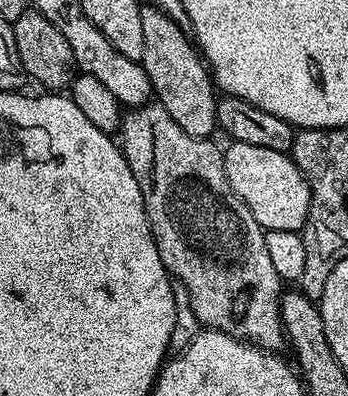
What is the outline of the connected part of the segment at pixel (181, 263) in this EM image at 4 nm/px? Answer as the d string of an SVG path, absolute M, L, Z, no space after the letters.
M148 101L141 107L130 108L121 119L121 136L122 135L121 150L123 156L127 158L129 169L133 169L133 177L137 177L137 185L141 189L141 197L145 201L145 213L149 217L149 225L151 226L151 232L155 238L157 251L161 253L161 261L165 265L167 274L171 276L172 280L174 280L182 290L183 287L187 290L187 299L191 302L189 311L193 316L194 322L212 331L223 331L227 335L246 337L254 346L268 353L282 352L282 347L283 350L285 347L285 336L283 334L281 313L279 312L281 280L277 269L273 269L273 260L269 258L269 249L265 249L265 232L262 225L256 221L253 217L253 213L249 213L247 206L235 196L233 189L229 185L229 181L225 177L223 151L221 147L218 147L215 141L211 139L189 137L189 133L185 133L185 129L181 129L181 125L177 125L177 121L173 121L173 117L169 117L169 113L165 113L165 109L158 101Z

